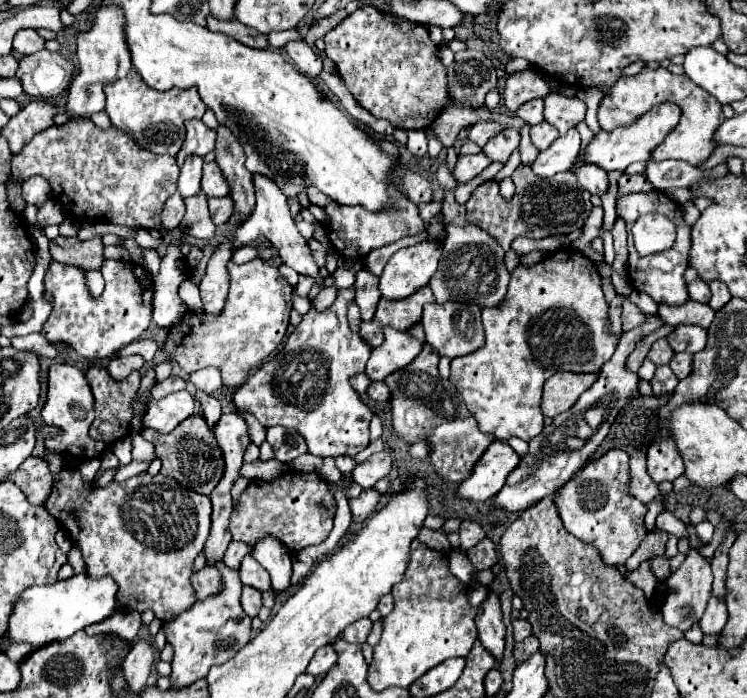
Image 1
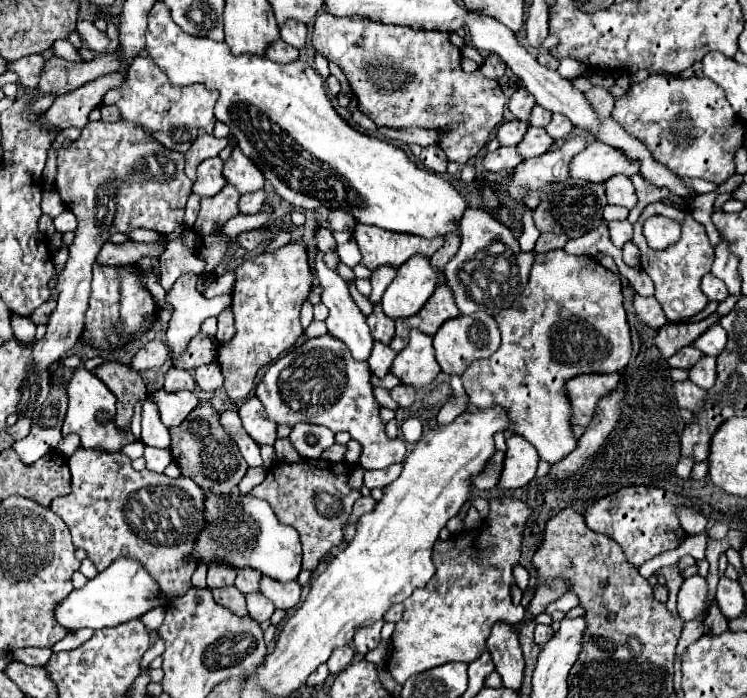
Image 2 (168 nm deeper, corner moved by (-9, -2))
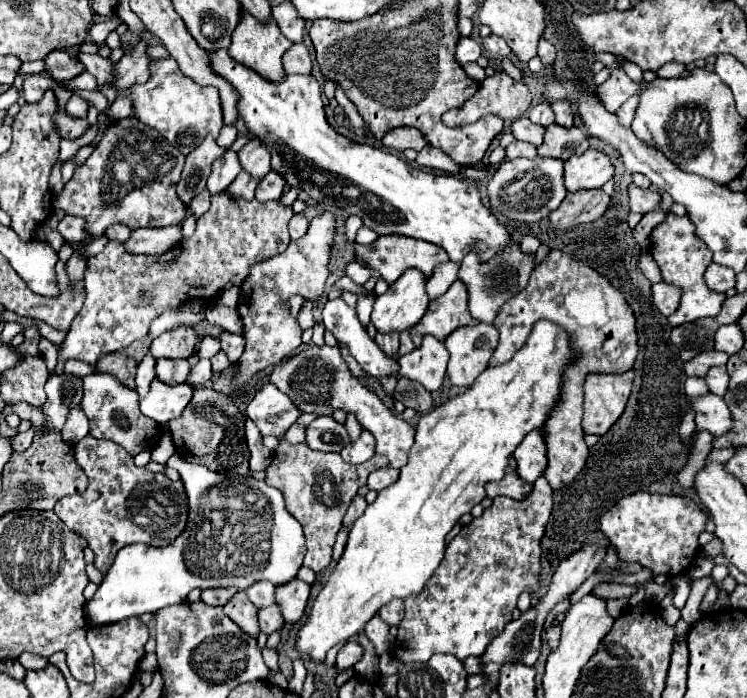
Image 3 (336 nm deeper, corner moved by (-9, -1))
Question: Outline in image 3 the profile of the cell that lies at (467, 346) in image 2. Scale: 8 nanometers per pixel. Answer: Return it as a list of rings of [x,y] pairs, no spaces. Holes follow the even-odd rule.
[[[491,324],[461,326],[447,340],[445,346],[451,354],[447,376],[455,386],[469,388],[473,380],[489,366],[489,358],[499,342],[499,332]]]

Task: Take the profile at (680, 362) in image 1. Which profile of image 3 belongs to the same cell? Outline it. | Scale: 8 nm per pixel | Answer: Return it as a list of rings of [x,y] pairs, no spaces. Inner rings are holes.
[[[717,366],[717,368],[709,370],[709,374],[707,374],[705,380],[707,380],[709,390],[713,394],[717,394],[717,396],[723,396],[725,390],[727,390],[727,386],[729,386],[729,374],[727,374],[725,366]]]

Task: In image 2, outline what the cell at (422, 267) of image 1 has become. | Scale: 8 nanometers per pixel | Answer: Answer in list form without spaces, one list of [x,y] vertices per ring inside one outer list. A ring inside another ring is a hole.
[[[413,255],[397,269],[397,277],[387,287],[381,307],[391,319],[415,315],[437,287],[439,271],[431,265],[429,257]]]

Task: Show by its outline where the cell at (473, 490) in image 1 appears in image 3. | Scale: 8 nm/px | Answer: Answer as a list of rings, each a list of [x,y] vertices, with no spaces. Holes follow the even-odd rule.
[[[535,430],[531,434],[525,436],[525,440],[517,446],[517,450],[513,452],[515,460],[517,460],[517,472],[519,476],[533,484],[547,466],[547,446],[545,446],[545,432],[543,430]]]

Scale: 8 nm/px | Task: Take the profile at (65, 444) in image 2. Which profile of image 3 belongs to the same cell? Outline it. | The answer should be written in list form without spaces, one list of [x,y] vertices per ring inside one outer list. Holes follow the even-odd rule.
[[[79,406],[69,412],[69,418],[67,418],[65,426],[61,428],[61,434],[63,434],[65,442],[69,442],[69,444],[77,444],[81,438],[85,438],[89,434],[89,420],[85,418],[85,412]]]

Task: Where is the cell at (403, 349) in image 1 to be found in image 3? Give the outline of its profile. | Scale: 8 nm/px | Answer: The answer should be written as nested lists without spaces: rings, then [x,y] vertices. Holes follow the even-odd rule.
[[[425,336],[423,344],[413,352],[399,358],[401,376],[415,380],[425,386],[425,390],[435,392],[441,388],[447,370],[449,352],[443,342],[433,336]]]

